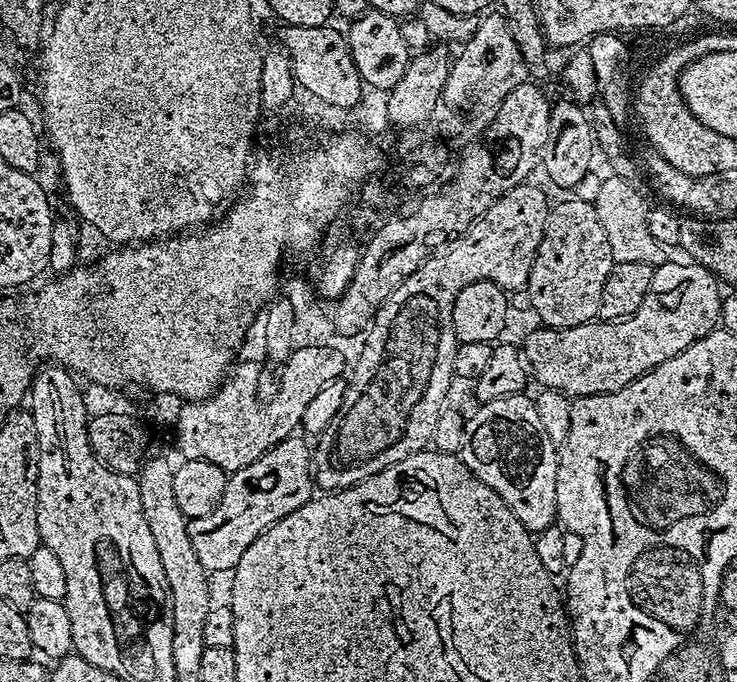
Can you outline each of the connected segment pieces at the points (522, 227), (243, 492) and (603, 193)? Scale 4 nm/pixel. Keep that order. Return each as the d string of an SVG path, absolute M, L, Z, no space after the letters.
M521 182L497 195L497 200L461 236L454 237L444 249L433 251L431 256L436 262L430 266L430 272L450 274L452 280L448 282L452 282L452 289L456 293L470 286L470 282L479 280L489 280L505 290L523 289L544 237L550 207L550 200L544 197L543 190L528 183Z
M293 434L276 444L258 462L250 462L242 470L231 473L228 485L222 494L222 502L209 516L189 520L188 533L194 545L194 554L202 562L204 571L226 571L231 573L236 563L246 554L246 546L254 542L274 522L286 518L298 506L313 499L314 468L312 472L312 452L300 434Z
M615 174L609 175L609 180L600 184L600 189L594 195L598 222L602 222L602 230L606 230L606 242L610 242L610 254L615 263L642 262L659 266L666 260L665 245L654 242L650 228L646 226L649 205L644 204L640 192L631 180L624 180Z

